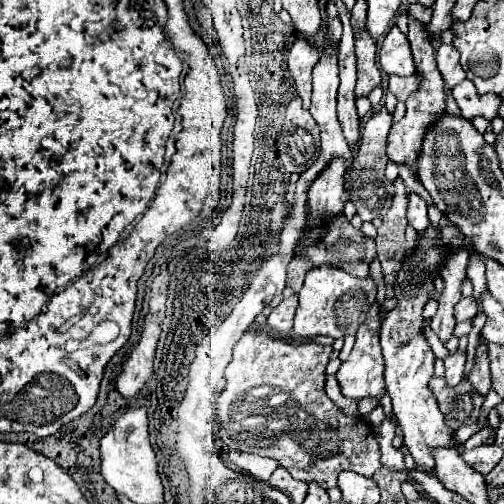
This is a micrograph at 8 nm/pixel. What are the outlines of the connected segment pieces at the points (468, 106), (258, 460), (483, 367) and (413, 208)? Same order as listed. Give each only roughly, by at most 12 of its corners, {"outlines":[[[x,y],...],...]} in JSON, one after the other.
{"outlines":[[[471,80],[453,86],[461,116],[493,120],[501,106],[495,94],[479,94]],[[237,454],[237,468],[267,480],[279,462],[255,454]],[[483,336],[477,342],[475,364],[467,374],[481,396],[491,388],[489,356]],[[419,194],[409,196],[407,220],[421,236],[431,226],[427,204]]]}

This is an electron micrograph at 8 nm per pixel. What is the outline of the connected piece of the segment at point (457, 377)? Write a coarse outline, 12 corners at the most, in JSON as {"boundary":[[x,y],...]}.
{"boundary":[[457,350],[445,362],[445,380],[457,386],[463,380],[467,354]]}

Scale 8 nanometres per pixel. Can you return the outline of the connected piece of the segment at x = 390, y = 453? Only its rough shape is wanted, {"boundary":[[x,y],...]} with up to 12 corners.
{"boundary":[[381,444],[383,466],[405,469],[403,454],[391,446]]}

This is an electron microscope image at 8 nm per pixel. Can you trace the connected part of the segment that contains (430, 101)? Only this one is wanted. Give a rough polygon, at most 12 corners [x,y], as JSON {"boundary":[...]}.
{"boundary":[[409,20],[419,88],[387,138],[387,158],[417,174],[427,130],[445,114],[445,82],[423,24]]}

